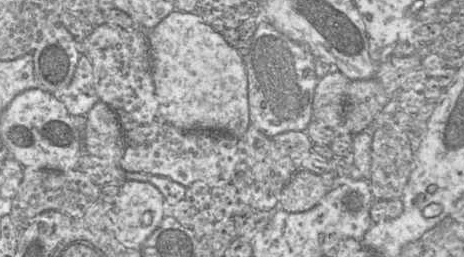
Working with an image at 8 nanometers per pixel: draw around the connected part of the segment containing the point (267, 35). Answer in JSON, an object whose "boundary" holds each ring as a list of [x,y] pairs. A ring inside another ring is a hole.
{"boundary":[[[261,20],[251,38],[250,50],[243,61],[247,71],[250,124],[272,138],[288,131],[306,132],[313,120],[313,98],[317,78],[315,56],[303,43],[297,42],[277,30],[268,20]]]}

